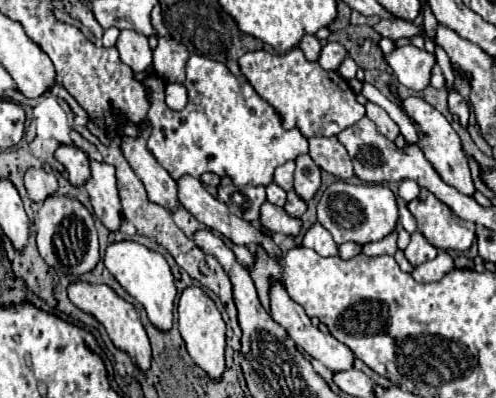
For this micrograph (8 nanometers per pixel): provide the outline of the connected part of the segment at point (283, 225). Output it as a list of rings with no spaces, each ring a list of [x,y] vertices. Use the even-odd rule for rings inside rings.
[[[265,202],[263,208],[259,208],[259,222],[263,224],[263,228],[267,228],[269,232],[275,232],[275,234],[295,236],[301,230],[299,218],[291,218],[283,208],[279,208],[271,202]]]

